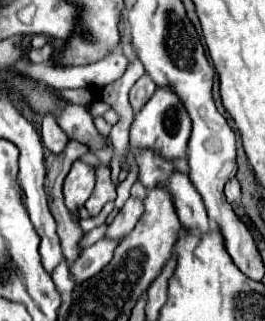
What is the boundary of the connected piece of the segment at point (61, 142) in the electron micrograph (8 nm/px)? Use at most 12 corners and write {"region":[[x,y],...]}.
{"region":[[43,116],[41,140],[49,150],[63,150],[69,142],[55,116]]}

